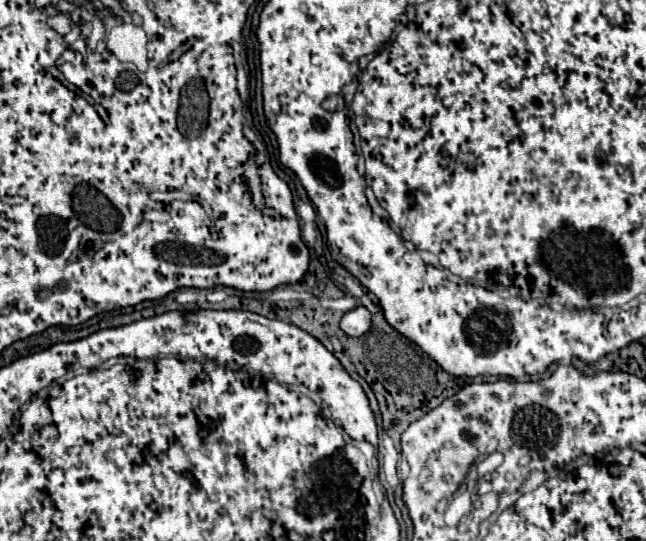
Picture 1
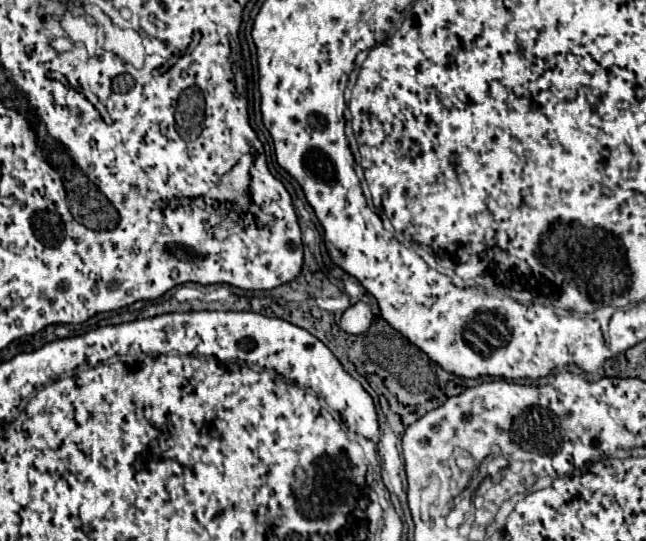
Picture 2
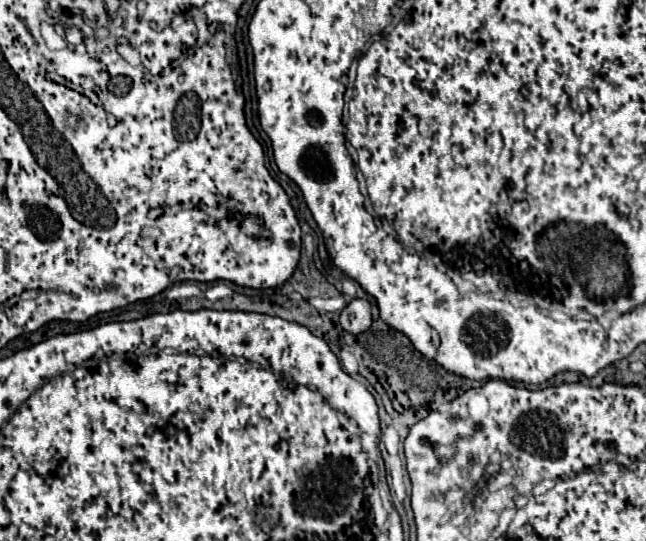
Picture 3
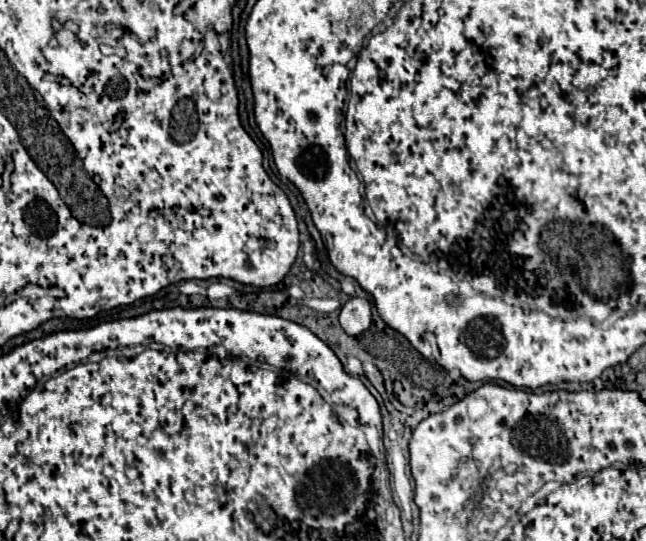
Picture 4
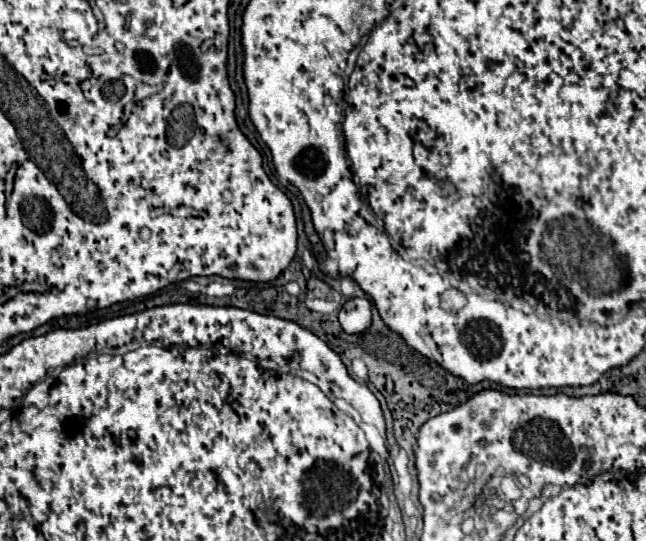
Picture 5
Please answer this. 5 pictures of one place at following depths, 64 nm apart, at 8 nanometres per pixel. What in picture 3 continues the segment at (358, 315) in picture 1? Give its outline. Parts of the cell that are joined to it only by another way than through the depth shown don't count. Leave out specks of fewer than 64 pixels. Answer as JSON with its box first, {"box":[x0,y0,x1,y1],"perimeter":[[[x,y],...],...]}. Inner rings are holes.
{"box":[340,298,372,334],"perimeter":[[[354,298],[340,314],[340,324],[350,334],[360,334],[370,328],[372,314],[370,314],[370,302],[362,298]]]}

